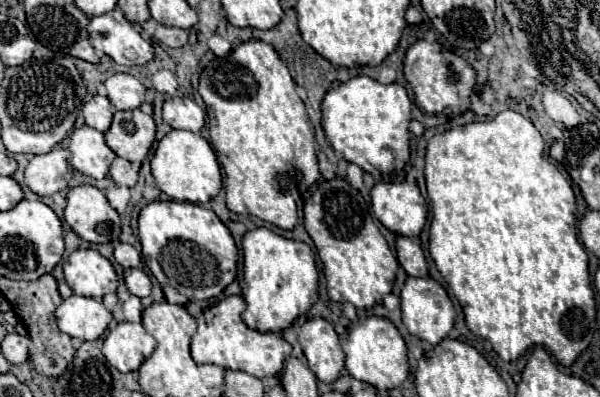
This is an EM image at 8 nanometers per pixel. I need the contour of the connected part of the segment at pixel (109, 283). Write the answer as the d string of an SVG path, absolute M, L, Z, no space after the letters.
M77 249L63 263L67 285L75 295L101 299L107 293L115 293L119 279L113 265L93 249Z

